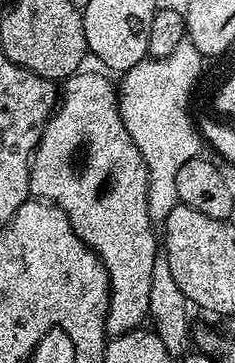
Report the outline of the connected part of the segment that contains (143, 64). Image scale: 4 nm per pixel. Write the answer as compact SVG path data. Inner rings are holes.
M184 39L174 46L174 54L166 58L145 58L139 60L130 71L123 73L118 84L120 117L134 138L134 146L142 154L148 171L148 193L146 202L150 210L153 225L162 226L170 218L170 210L181 202L178 198L178 170L185 162L197 159L201 155L202 137L197 121L192 121L188 113L187 100L192 96L192 87L200 76L200 51L191 40Z

